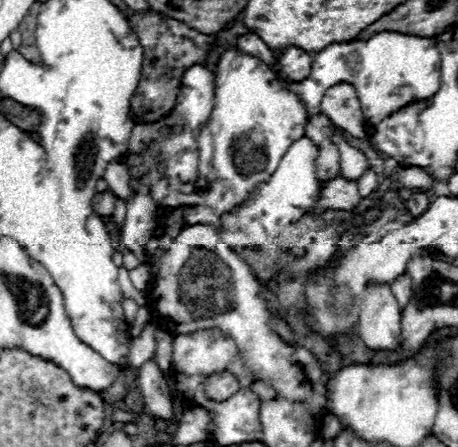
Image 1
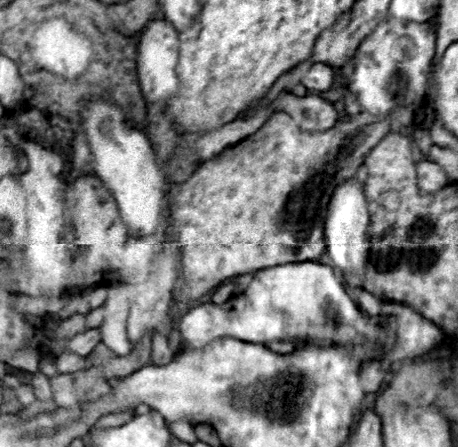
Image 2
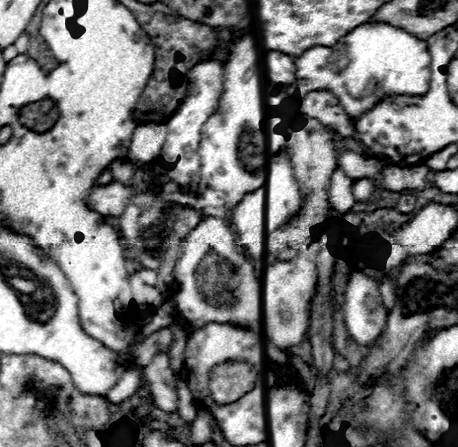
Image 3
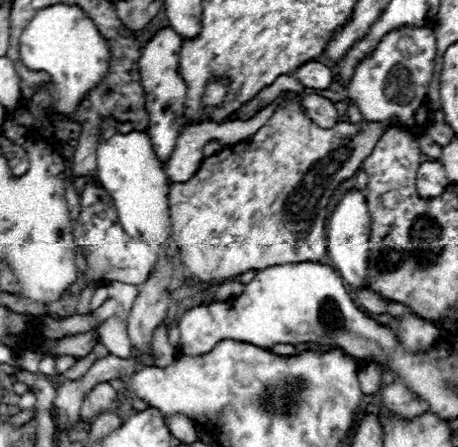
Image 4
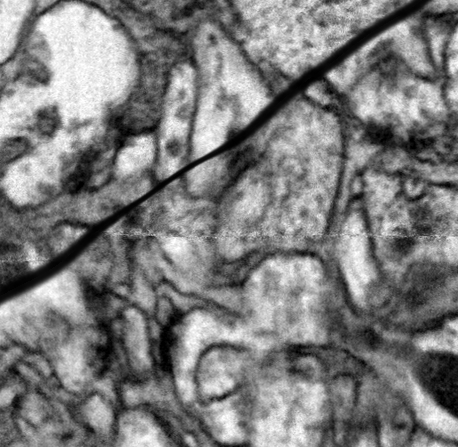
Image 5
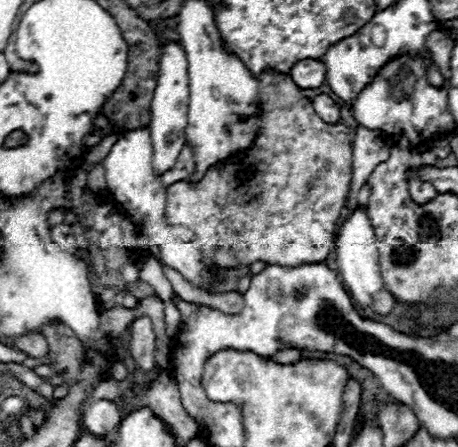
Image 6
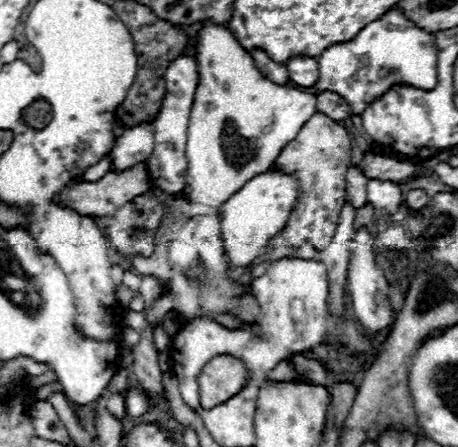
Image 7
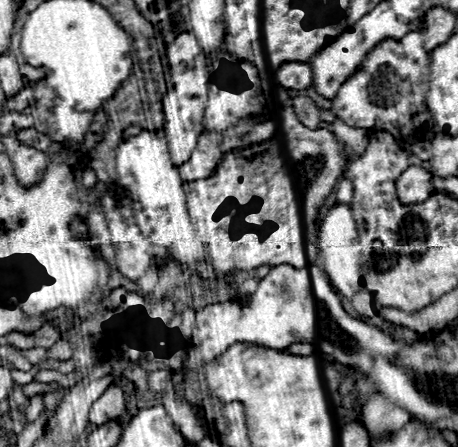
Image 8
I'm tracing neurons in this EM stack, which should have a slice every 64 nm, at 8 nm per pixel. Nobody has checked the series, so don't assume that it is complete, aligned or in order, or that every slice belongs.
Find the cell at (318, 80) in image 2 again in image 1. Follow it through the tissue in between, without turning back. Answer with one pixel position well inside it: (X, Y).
(296, 64)

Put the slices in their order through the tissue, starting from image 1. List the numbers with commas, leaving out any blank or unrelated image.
1, 3, 7, 5, 6, 8, 4, 2

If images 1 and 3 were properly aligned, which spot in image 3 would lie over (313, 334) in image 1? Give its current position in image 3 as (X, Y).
(301, 335)

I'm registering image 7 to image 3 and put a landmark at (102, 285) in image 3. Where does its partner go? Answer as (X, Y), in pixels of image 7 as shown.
(91, 286)

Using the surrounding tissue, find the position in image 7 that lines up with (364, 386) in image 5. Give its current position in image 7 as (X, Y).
(367, 391)

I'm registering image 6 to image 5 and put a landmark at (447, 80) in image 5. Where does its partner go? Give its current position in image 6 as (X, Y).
(454, 90)

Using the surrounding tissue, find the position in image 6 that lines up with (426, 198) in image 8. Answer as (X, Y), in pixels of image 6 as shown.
(441, 196)

